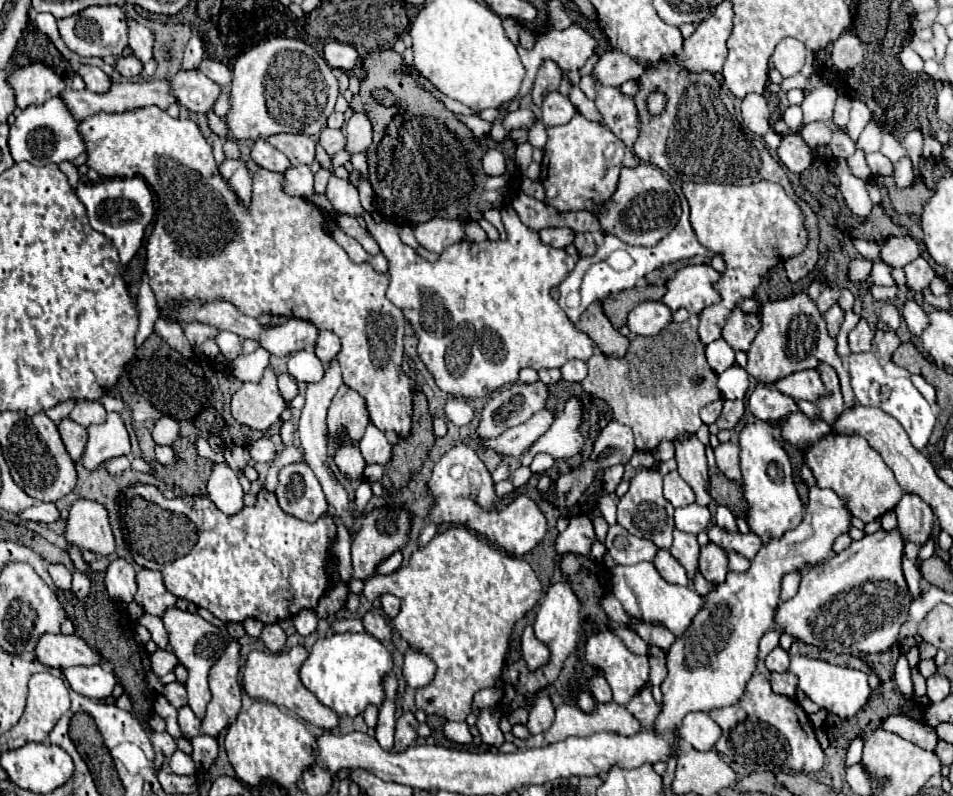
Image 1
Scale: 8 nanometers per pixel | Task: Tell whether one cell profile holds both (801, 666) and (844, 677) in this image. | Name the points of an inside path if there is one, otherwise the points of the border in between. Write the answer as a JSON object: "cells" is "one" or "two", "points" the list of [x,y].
{"cells":"one","points":[[822,671]]}

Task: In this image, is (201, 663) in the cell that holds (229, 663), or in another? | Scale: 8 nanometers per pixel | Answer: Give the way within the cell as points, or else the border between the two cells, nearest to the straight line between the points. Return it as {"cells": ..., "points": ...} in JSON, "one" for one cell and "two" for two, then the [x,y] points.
{"cells":"two","points":[[201,721],[205,720],[207,707],[212,699],[208,684],[209,671],[219,660],[219,657],[222,657],[226,646]]}

